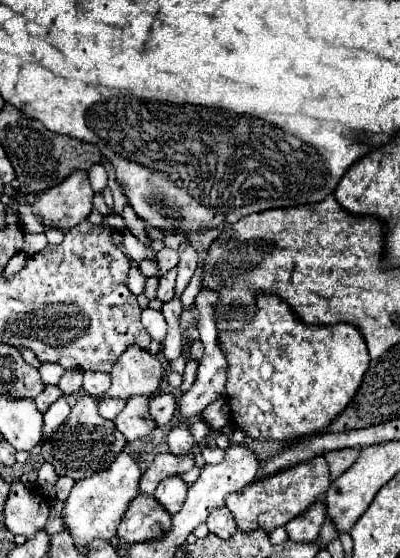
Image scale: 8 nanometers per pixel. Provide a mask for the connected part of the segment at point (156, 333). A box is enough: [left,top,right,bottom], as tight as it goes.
[141,308,167,342]

